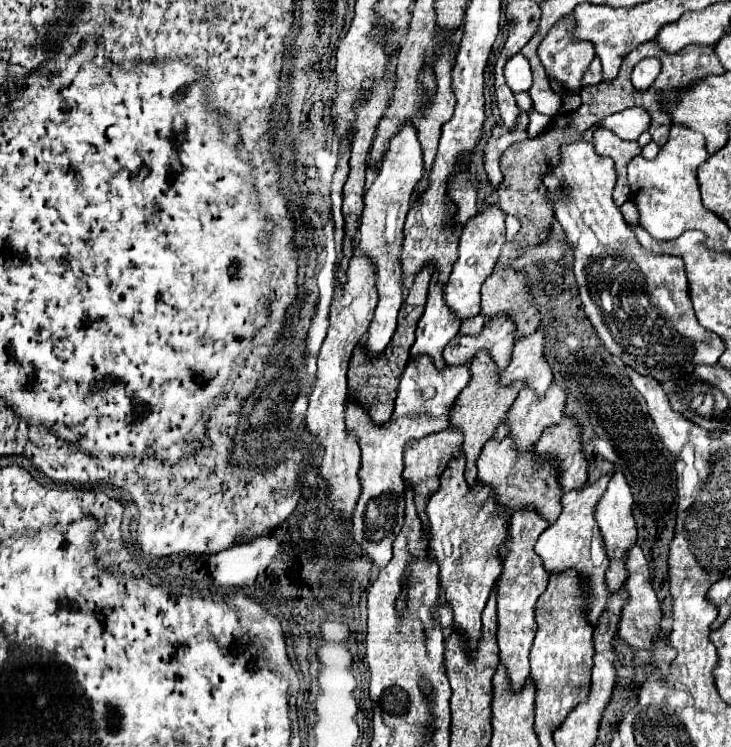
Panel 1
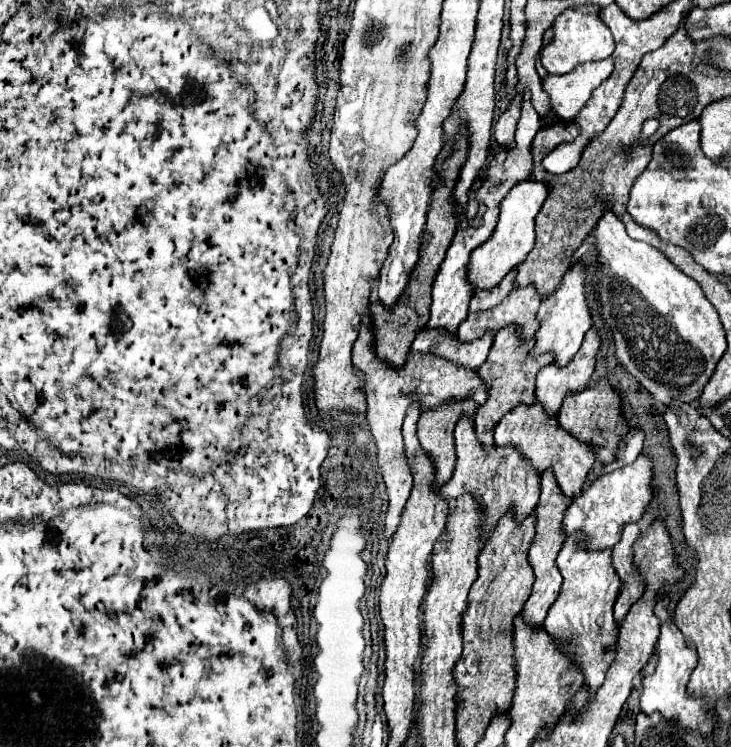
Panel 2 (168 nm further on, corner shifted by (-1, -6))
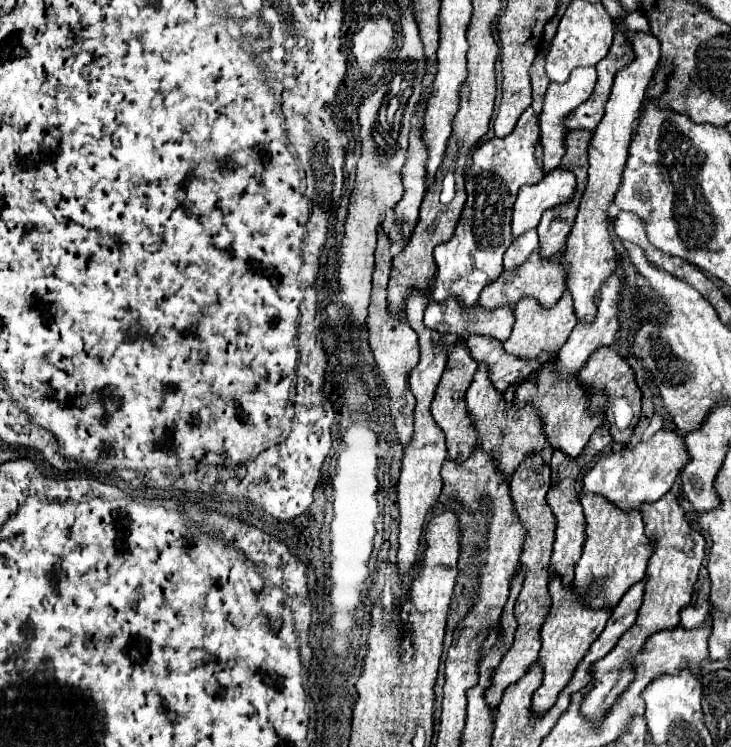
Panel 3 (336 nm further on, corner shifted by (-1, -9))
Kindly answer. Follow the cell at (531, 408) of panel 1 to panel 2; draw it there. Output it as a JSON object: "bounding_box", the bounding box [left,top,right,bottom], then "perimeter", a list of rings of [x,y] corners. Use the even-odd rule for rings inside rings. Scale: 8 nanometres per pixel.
{"bounding_box":[536,330,600,416],"perimeter":[[[590,330],[584,336],[584,342],[582,342],[578,354],[570,360],[568,366],[564,366],[564,368],[546,366],[538,372],[536,402],[542,404],[542,408],[548,416],[556,416],[556,412],[560,410],[566,396],[572,396],[572,394],[578,394],[584,390],[584,386],[588,384],[588,380],[594,372],[598,348],[600,348],[600,338],[594,330]]]}

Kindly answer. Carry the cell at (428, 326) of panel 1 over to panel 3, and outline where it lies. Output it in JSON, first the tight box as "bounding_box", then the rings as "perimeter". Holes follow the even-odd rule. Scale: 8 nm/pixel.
{"bounding_box":[432,117,544,307],"perimeter":[[[520,117],[516,129],[510,135],[502,139],[494,137],[472,153],[472,165],[468,167],[466,175],[468,201],[462,209],[452,239],[436,245],[434,249],[434,259],[438,265],[438,275],[432,291],[434,299],[446,299],[454,295],[466,307],[474,305],[480,297],[480,291],[492,279],[496,279],[496,275],[500,275],[500,269],[504,269],[502,255],[514,241],[510,223],[518,189],[522,185],[538,183],[544,175],[542,167],[534,161],[532,147],[536,143],[536,137],[528,133],[526,123],[530,125],[532,117],[530,121],[524,121],[524,117]]]}

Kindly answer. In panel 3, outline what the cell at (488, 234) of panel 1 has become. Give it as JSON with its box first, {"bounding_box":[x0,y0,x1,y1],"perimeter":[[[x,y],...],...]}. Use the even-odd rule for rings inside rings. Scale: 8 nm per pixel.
{"bounding_box":[512,169,576,239],"perimeter":[[[554,169],[544,175],[536,185],[524,185],[514,203],[512,215],[512,235],[514,239],[520,233],[534,229],[540,223],[540,215],[554,205],[568,203],[576,193],[576,175],[566,169]]]}

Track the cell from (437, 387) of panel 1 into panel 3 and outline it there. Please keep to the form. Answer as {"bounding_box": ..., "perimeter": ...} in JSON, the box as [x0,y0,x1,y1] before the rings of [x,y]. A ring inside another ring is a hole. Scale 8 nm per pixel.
{"bounding_box":[424,297,514,341],"perimeter":[[[448,297],[444,301],[432,301],[426,307],[424,325],[430,327],[430,329],[438,329],[444,335],[446,333],[452,333],[452,335],[472,335],[472,333],[476,333],[476,335],[490,335],[490,337],[504,341],[504,339],[508,339],[512,325],[514,325],[514,307],[502,305],[498,309],[484,309],[478,303],[474,303],[472,307],[464,307],[464,303],[460,303],[456,297],[454,299]]]}

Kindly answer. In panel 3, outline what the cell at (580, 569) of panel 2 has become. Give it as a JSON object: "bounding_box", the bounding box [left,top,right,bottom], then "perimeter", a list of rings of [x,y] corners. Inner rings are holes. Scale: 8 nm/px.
{"bounding_box":[574,495,654,609],"perimeter":[[[584,495],[580,503],[586,515],[586,543],[576,563],[574,583],[592,607],[614,609],[622,595],[646,577],[646,563],[652,555],[654,541],[644,533],[640,511],[624,511],[604,495]]]}

